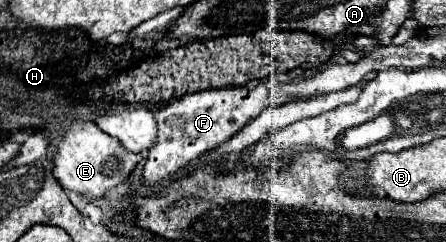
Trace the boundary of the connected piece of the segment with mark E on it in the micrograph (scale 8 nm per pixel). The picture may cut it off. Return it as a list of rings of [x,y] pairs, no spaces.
[[[75,121],[63,131],[63,137],[57,145],[53,173],[65,189],[95,201],[105,197],[105,193],[109,193],[119,183],[127,181],[141,161],[143,161],[143,153],[137,155],[129,153],[115,137],[109,137],[97,125]]]

